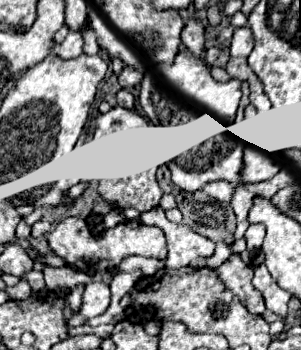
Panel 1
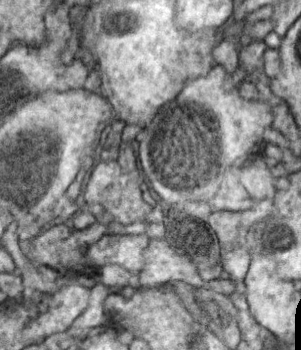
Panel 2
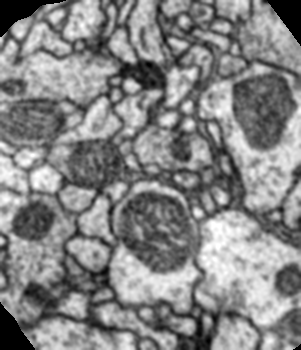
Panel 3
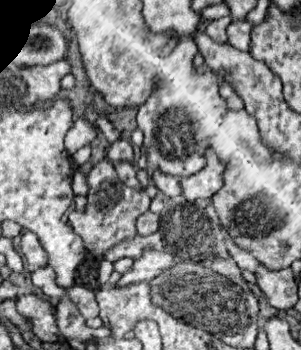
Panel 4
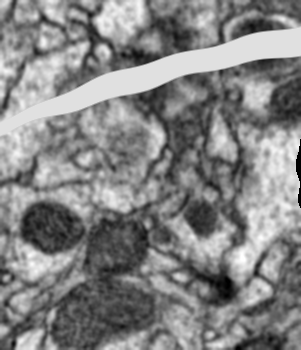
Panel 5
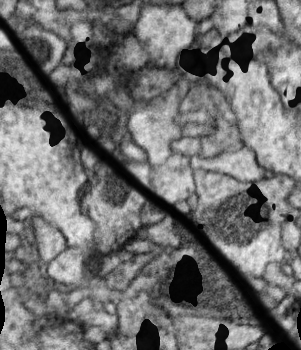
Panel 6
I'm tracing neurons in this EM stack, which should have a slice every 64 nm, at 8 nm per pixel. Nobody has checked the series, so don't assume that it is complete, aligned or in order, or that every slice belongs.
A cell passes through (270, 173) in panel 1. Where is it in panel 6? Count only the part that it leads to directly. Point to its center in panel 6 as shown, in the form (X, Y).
(175, 181)

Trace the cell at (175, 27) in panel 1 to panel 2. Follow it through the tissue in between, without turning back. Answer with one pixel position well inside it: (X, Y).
(145, 56)

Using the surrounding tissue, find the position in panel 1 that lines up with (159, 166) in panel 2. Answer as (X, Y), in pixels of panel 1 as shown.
(165, 119)

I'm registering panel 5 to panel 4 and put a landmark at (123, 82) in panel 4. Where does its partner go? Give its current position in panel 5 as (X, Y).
(180, 95)

